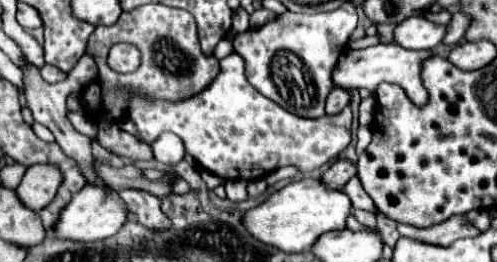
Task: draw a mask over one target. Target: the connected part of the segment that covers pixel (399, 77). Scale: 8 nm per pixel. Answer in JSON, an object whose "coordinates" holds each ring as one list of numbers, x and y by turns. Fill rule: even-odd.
{"coordinates":[[379,43,379,45,367,47,367,49,345,49,339,55,339,61,337,61,331,77,333,77,333,83,337,87,347,89,347,91,361,89,361,87,365,87,369,91,375,91,375,87,383,81,397,83,405,89,405,93,409,93,409,99,415,105,425,105,427,103,427,91,421,85,419,71,421,71,421,63,429,55,431,55,429,51,409,51,409,49,403,49,403,47,393,45,393,43,391,45]]}

